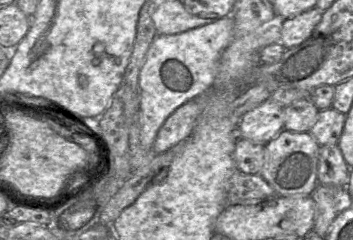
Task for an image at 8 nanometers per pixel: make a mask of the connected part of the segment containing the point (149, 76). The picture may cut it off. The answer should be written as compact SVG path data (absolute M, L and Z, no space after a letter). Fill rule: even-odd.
M225 16L213 23L193 28L174 35L157 34L150 44L139 73L140 105L138 124L140 141L145 149L152 149L157 133L165 120L181 105L210 91L223 50L233 38L234 22Z

